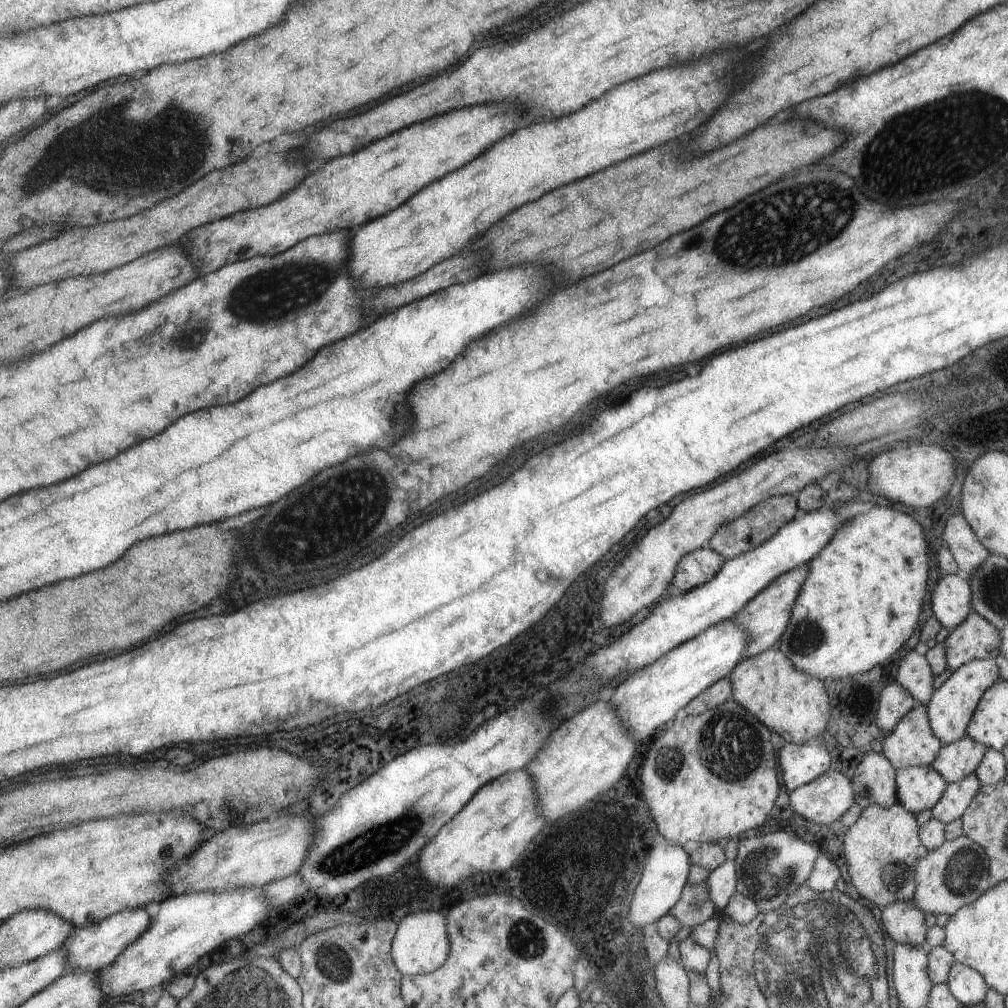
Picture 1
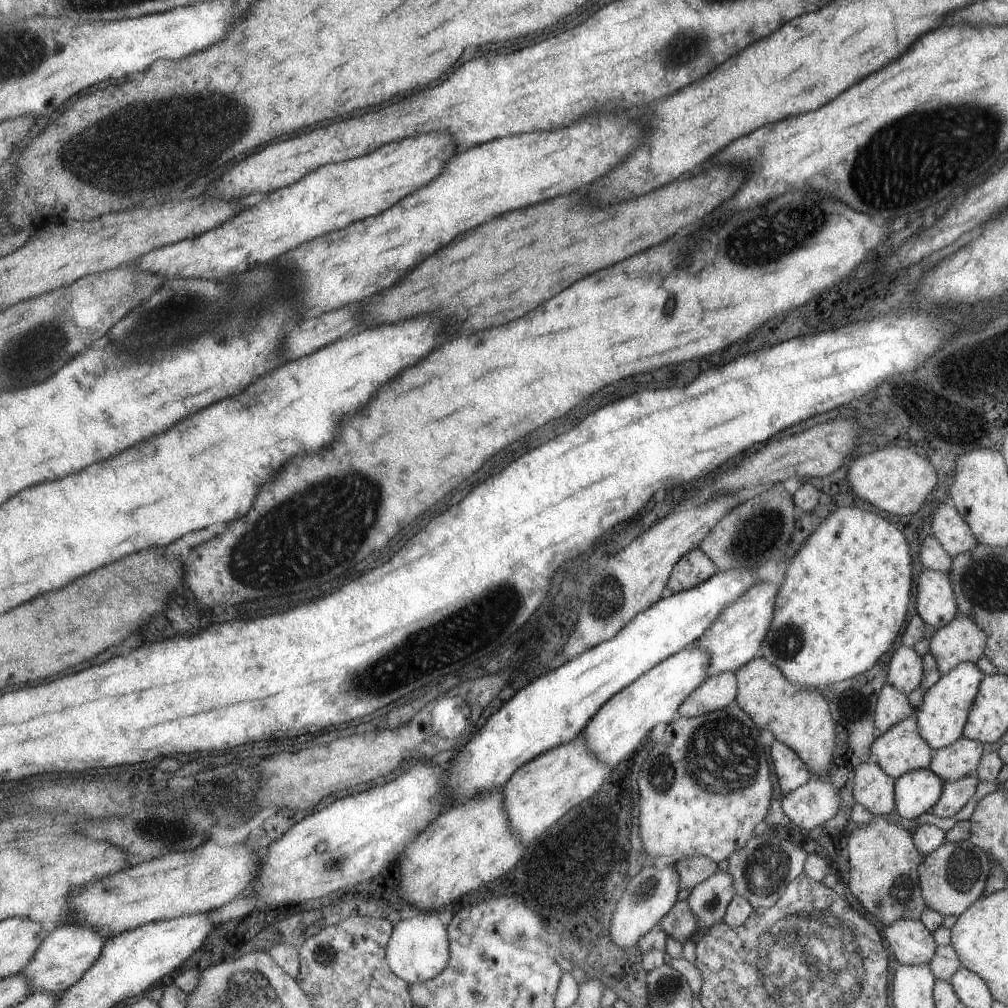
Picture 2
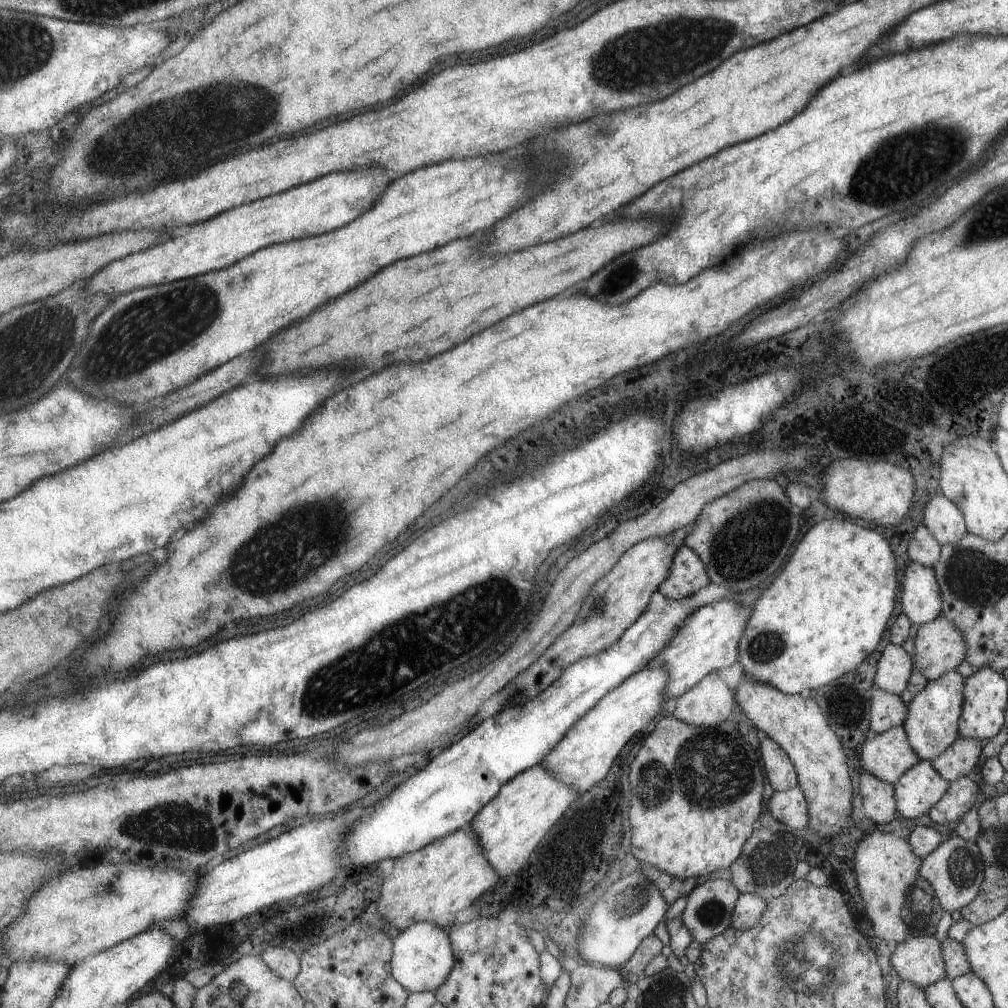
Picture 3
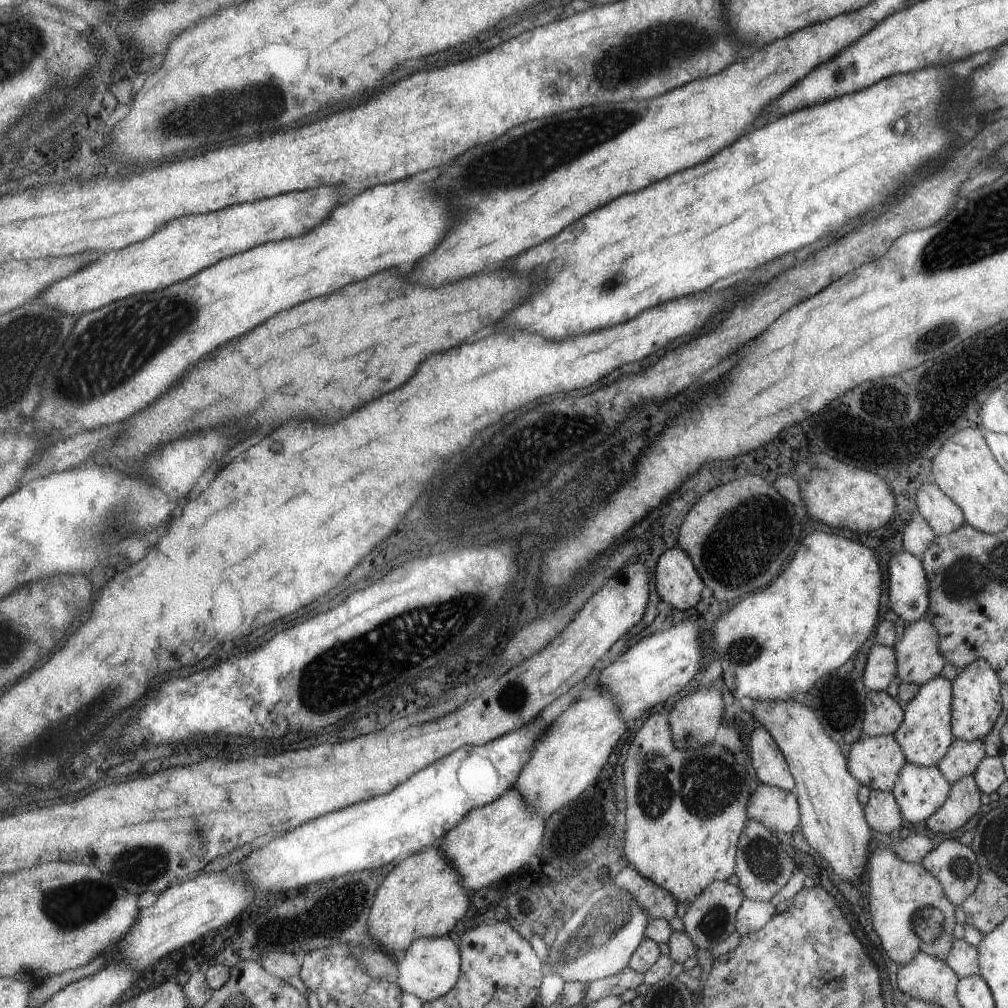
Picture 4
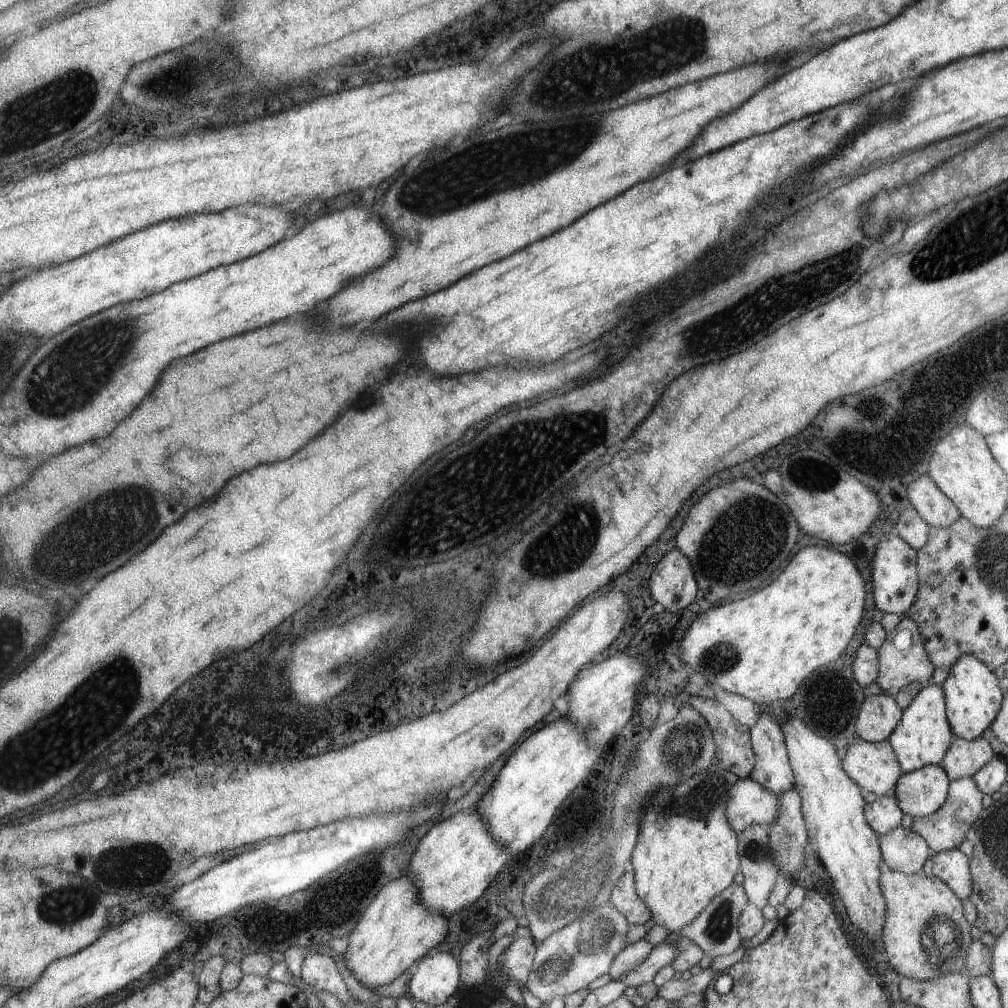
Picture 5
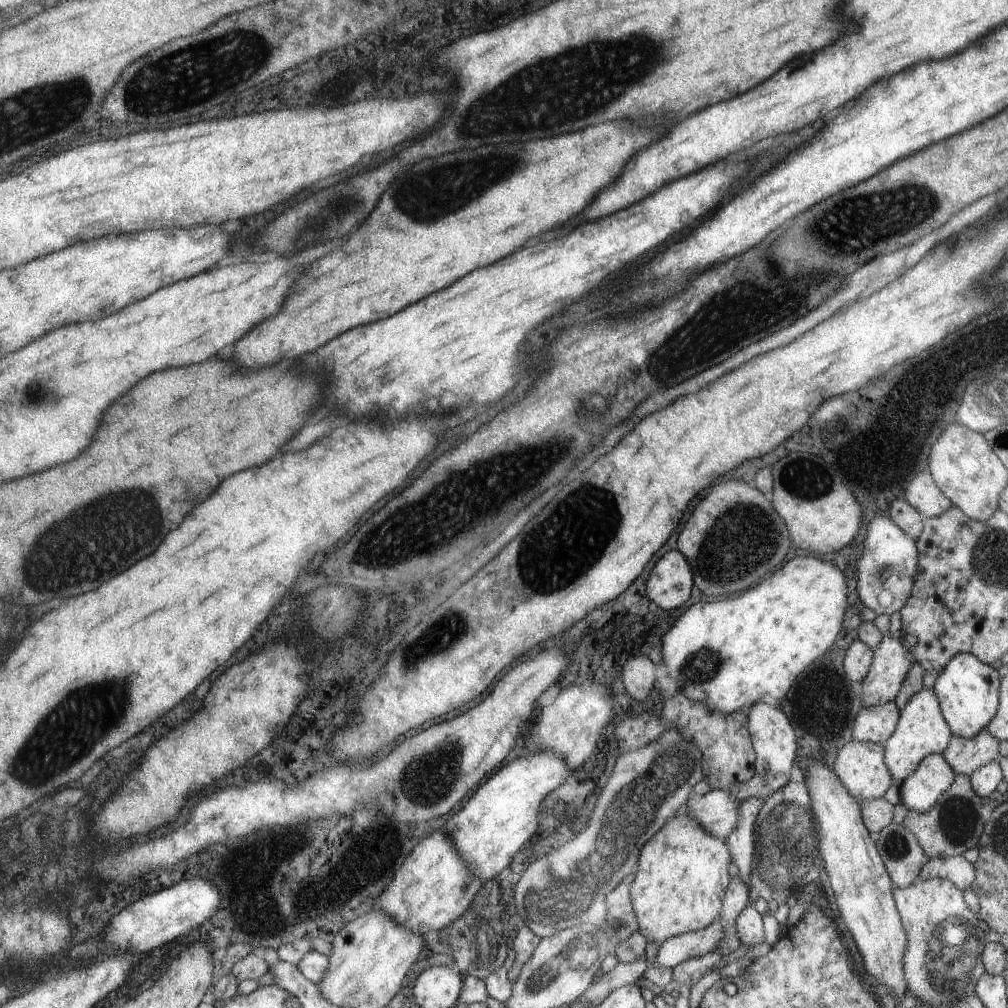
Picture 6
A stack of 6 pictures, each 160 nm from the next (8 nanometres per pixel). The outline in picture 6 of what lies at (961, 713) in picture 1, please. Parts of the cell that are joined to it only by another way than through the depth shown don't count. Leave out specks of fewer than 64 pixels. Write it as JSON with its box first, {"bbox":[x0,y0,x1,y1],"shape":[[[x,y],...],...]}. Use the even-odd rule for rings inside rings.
{"bbox":[884,689,952,784],"shape":[[[933,689],[921,690],[900,709],[896,730],[884,745],[884,761],[895,784],[901,784],[918,768],[931,753],[942,753],[952,738],[952,731],[940,710],[939,699]]]}

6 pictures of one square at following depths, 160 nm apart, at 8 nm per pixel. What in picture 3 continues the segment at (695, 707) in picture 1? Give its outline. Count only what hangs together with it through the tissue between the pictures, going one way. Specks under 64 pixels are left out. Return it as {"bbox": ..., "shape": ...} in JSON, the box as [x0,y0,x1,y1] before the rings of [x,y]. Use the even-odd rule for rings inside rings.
{"bbox":[673,672,736,727],"shape":[[[715,672],[676,700],[673,717],[696,727],[714,727],[728,721],[735,708],[736,692]]]}

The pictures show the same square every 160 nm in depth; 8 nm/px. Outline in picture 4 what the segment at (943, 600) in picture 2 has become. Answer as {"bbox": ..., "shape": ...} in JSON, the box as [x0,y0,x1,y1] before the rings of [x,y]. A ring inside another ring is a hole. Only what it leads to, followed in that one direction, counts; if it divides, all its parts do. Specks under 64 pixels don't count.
{"bbox":[887,551,928,623],"shape":[[[907,551],[893,554],[887,562],[888,608],[905,623],[925,617],[928,577],[920,558]]]}

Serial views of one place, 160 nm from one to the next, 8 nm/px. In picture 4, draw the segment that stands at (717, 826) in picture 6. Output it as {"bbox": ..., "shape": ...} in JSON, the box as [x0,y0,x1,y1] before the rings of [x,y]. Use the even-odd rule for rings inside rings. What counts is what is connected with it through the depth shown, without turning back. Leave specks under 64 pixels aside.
{"bbox":[746,783,799,832],"shape":[[[758,783],[748,796],[746,817],[768,827],[771,832],[792,832],[799,823],[799,803],[794,792]]]}

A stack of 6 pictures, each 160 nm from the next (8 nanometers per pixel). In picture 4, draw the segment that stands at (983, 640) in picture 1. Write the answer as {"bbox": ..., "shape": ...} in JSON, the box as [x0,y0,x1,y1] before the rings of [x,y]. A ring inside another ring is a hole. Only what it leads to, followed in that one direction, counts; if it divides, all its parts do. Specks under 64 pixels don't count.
{"bbox":[891,618,946,686],"shape":[[[928,618],[905,623],[901,638],[891,646],[896,655],[897,683],[919,686],[939,676],[946,660],[936,650],[938,634]]]}

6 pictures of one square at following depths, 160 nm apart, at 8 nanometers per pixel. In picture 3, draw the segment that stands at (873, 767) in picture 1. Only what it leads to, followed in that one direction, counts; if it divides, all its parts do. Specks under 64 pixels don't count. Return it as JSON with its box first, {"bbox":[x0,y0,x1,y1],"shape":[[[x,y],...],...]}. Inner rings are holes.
{"bbox":[858,771,896,824],"shape":[[[862,771],[858,788],[862,796],[862,810],[869,820],[885,824],[896,818],[895,790],[892,784]]]}

